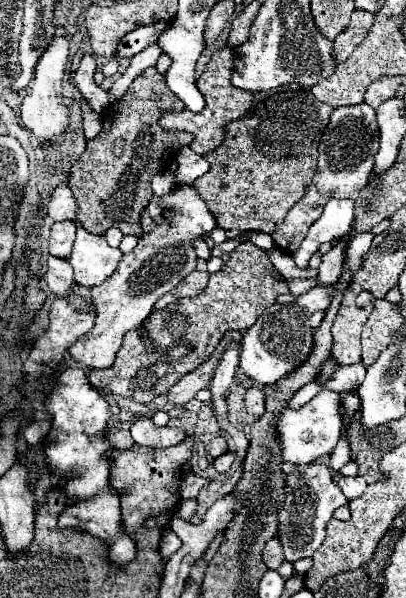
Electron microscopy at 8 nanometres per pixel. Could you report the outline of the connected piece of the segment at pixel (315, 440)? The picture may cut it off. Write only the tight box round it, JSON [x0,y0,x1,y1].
[277,390,341,464]

